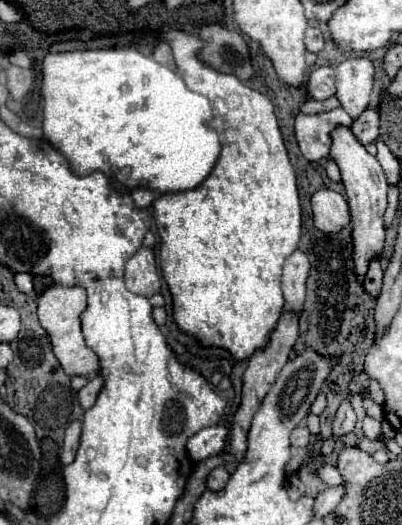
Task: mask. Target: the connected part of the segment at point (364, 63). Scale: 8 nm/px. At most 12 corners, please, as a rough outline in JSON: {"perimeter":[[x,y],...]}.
{"perimeter":[[337,65],[337,99],[355,121],[369,105],[375,67]]}

